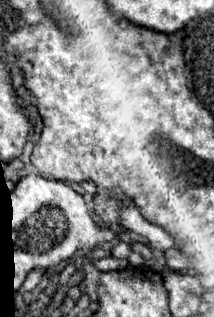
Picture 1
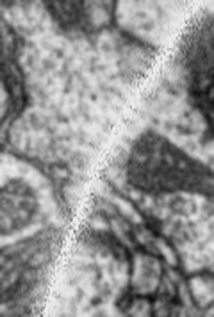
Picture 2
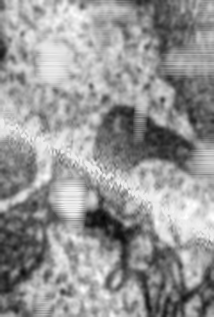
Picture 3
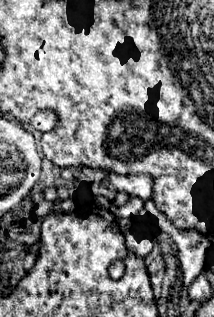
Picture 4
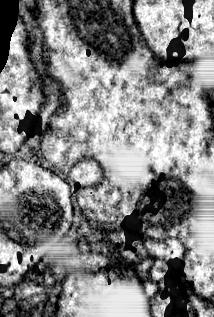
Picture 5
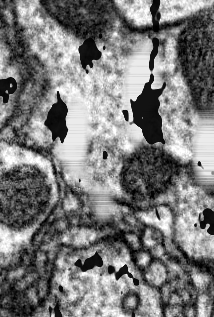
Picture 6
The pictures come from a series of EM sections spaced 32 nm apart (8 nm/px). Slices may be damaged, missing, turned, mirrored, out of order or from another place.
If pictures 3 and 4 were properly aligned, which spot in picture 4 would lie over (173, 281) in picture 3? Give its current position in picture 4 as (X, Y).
(174, 265)

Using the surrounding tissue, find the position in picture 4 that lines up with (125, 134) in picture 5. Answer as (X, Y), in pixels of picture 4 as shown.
(79, 74)

